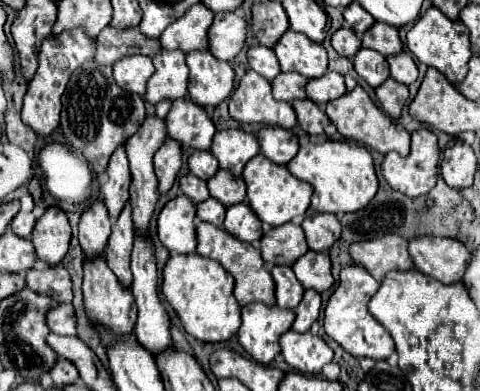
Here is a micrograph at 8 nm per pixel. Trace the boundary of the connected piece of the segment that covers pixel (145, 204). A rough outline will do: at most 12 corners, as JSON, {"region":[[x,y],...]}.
{"region":[[149,116],[125,142],[133,226],[145,238],[159,198],[153,154],[167,138]]}

